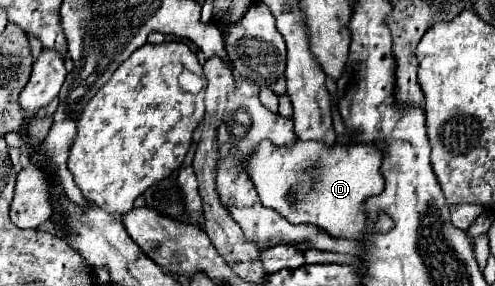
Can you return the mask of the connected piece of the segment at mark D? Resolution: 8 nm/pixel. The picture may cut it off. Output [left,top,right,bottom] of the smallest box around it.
[247,141,383,239]

